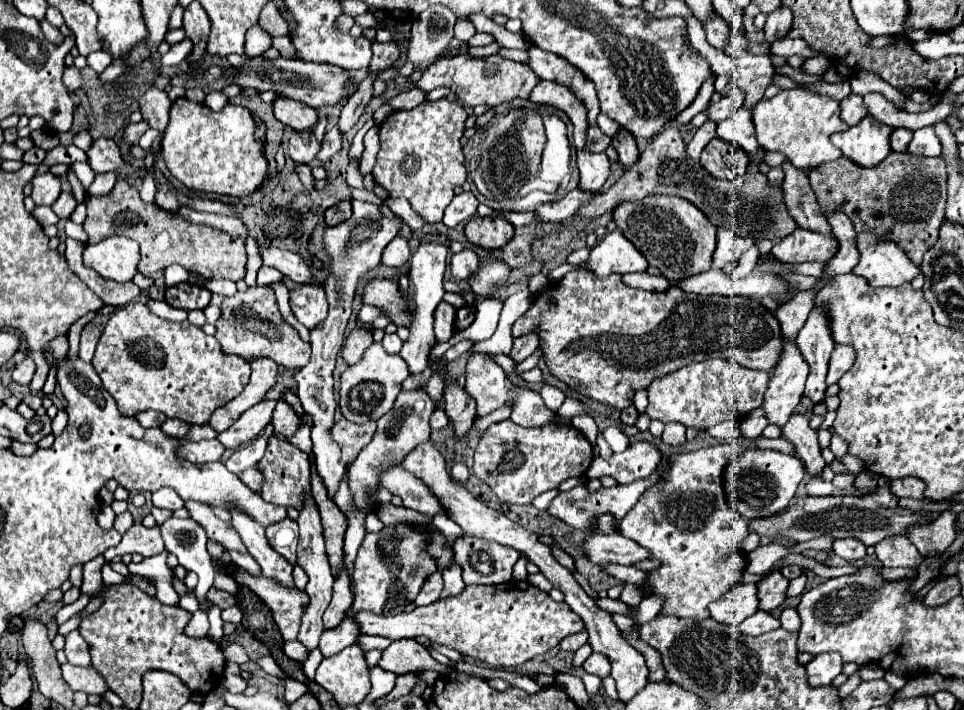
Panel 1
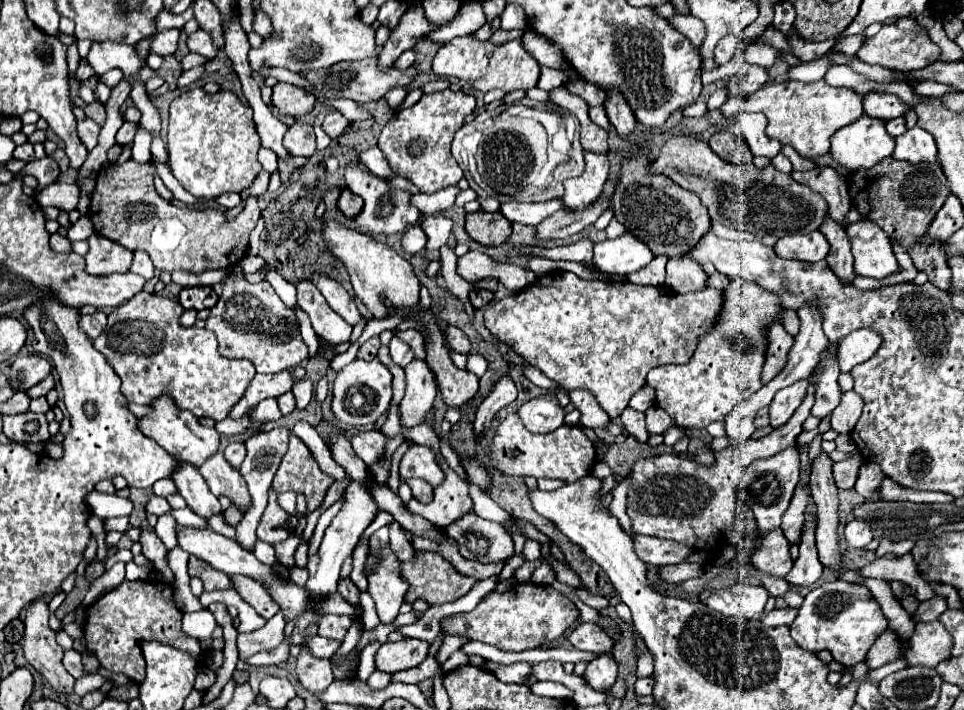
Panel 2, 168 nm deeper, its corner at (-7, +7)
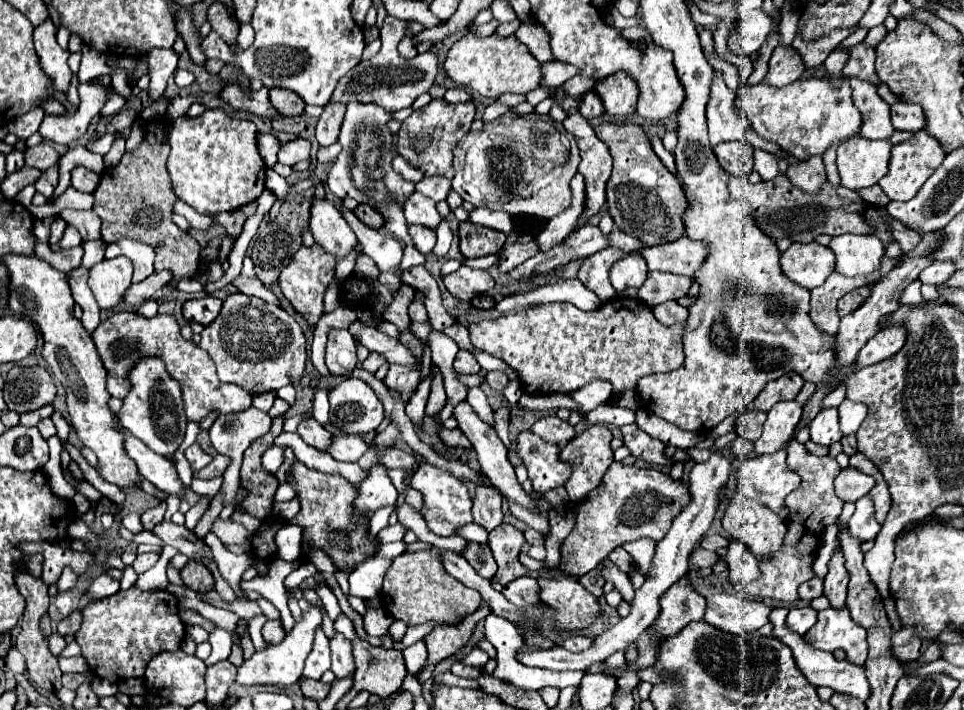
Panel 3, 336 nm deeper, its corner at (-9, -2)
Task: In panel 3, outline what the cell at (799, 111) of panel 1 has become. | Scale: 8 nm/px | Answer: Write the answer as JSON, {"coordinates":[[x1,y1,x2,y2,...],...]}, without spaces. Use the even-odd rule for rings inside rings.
{"coordinates":[[842,75,802,77,780,89,760,81,758,85,750,85,742,97,742,113,762,139,780,145,782,151,796,159,822,155,832,143,854,135,862,125,862,115,852,101,850,83]]}

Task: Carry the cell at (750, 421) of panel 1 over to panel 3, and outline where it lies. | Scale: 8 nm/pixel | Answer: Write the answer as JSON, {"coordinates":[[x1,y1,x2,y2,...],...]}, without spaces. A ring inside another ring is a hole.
{"coordinates":[[746,411,736,421,736,433,748,441,756,441,762,435,762,425,766,421,766,413,762,411]]}

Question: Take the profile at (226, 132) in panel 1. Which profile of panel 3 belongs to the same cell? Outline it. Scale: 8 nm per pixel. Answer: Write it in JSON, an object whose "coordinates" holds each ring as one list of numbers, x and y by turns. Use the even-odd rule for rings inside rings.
{"coordinates":[[206,109,196,119,180,117,172,121,170,129,170,157,168,157,168,173,172,179,172,187,186,205,194,207,198,213,216,217,224,211,236,211,246,203,256,201,266,189,266,165,258,153,256,145,256,125,252,121,230,117,224,109]]}

